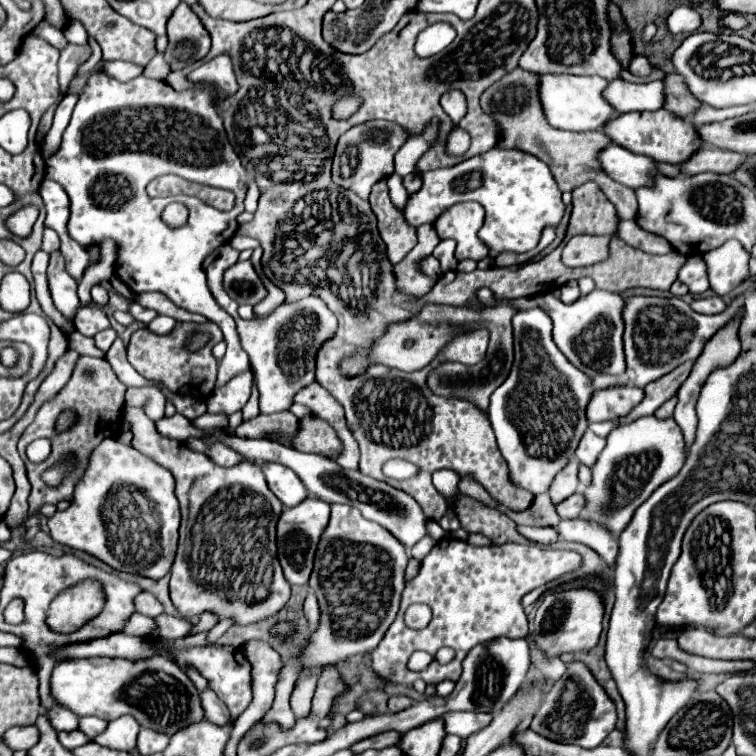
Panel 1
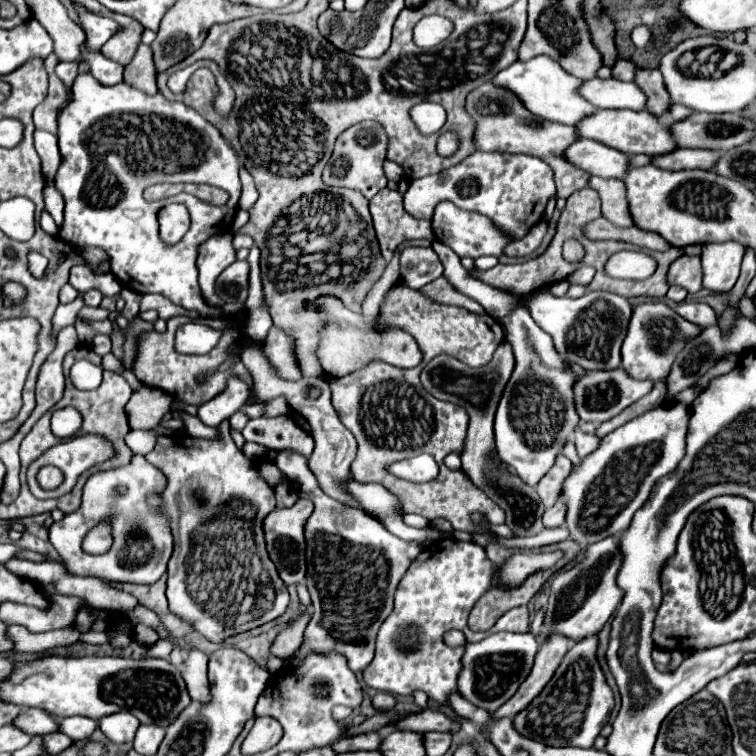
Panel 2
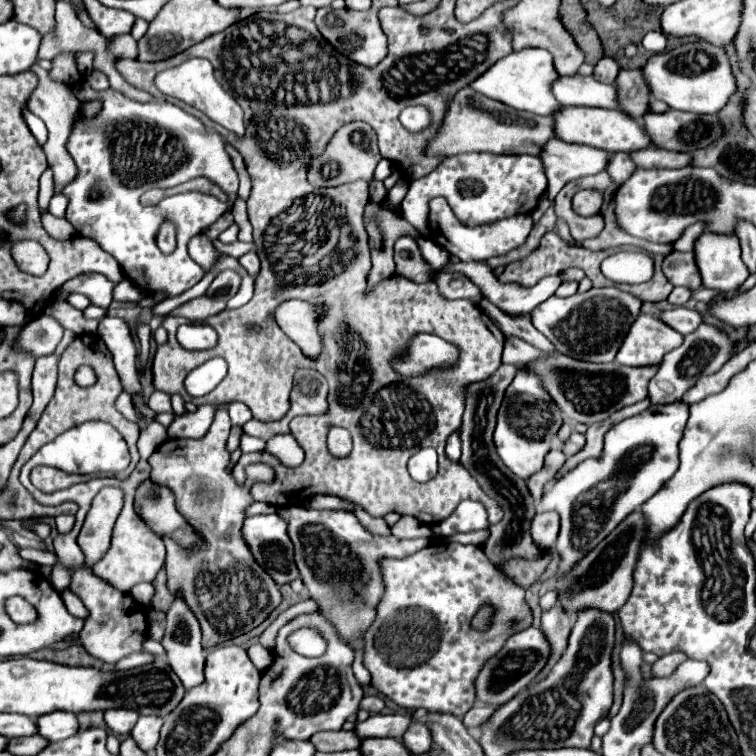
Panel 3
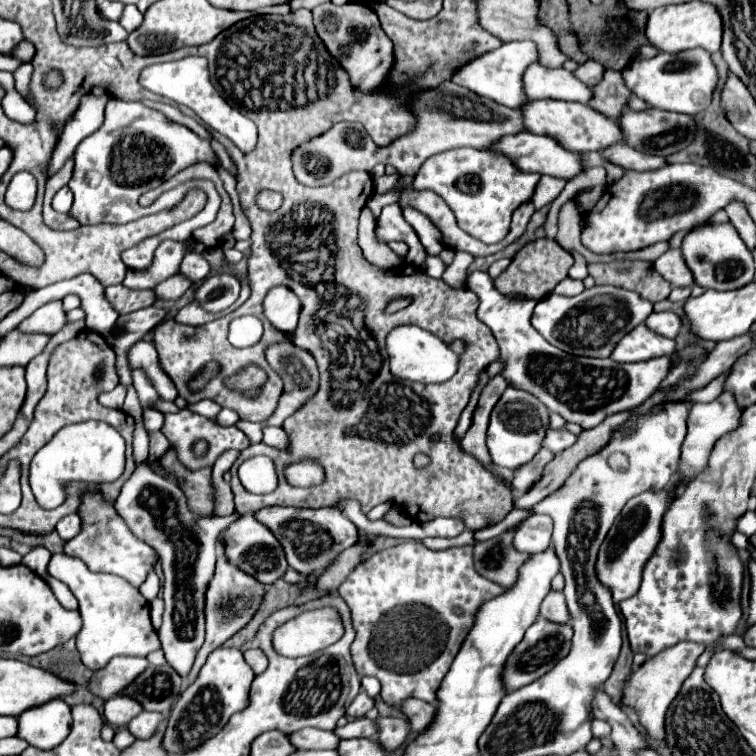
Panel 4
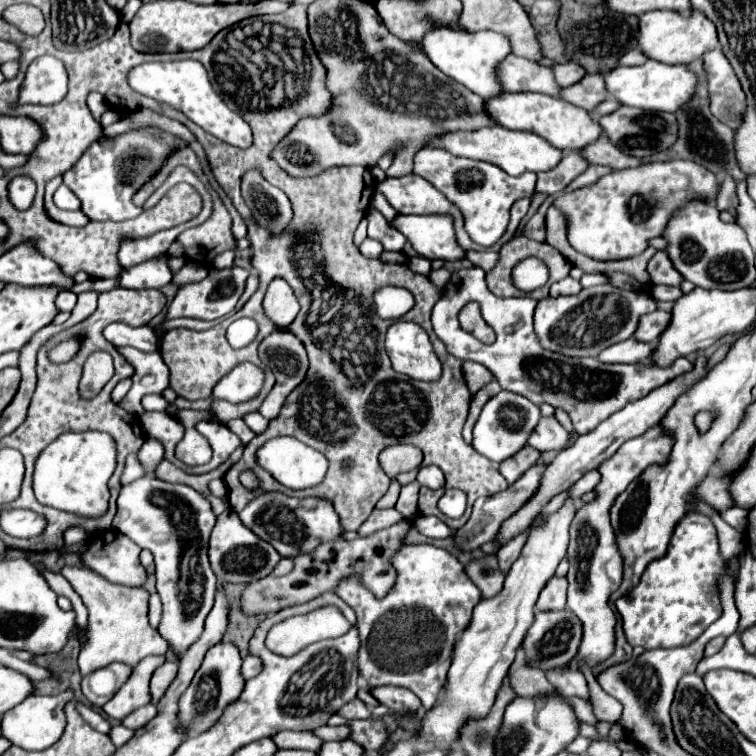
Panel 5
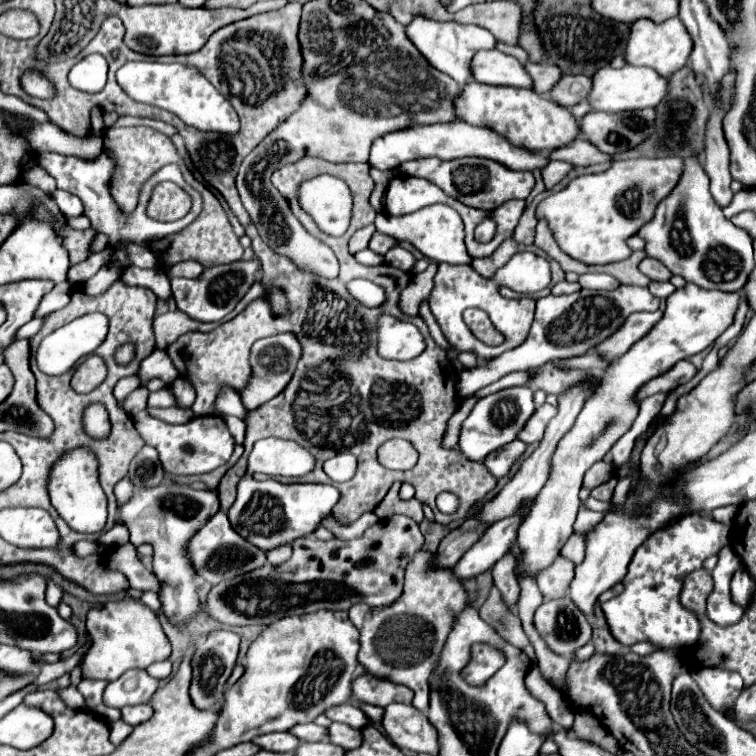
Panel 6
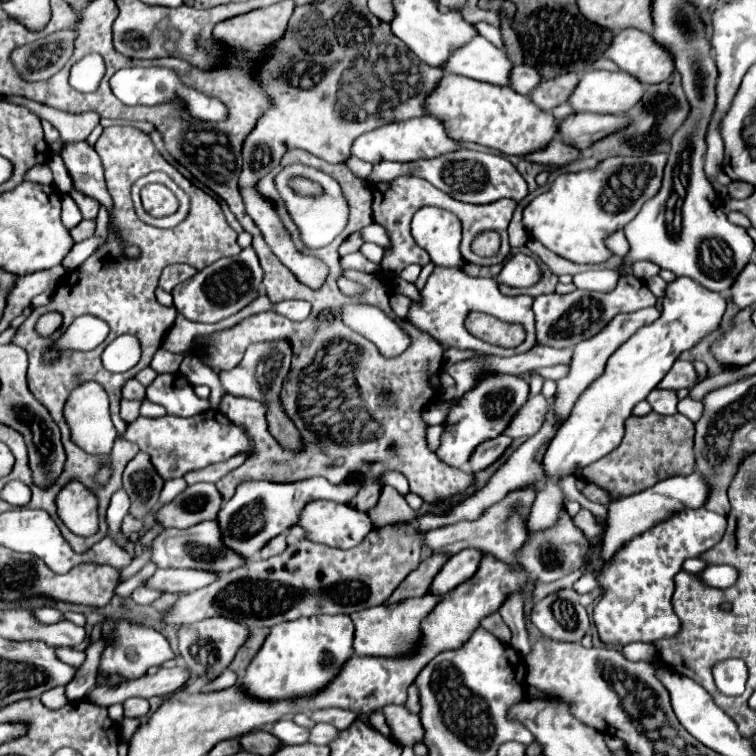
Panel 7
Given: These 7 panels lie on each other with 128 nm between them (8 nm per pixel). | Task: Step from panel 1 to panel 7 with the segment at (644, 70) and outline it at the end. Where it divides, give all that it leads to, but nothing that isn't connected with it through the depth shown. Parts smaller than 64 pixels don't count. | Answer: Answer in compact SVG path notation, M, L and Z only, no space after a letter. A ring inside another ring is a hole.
M514 66L512 72L510 72L510 88L518 94L528 94L538 82L540 82L540 74L534 70L534 68L528 68L528 66Z

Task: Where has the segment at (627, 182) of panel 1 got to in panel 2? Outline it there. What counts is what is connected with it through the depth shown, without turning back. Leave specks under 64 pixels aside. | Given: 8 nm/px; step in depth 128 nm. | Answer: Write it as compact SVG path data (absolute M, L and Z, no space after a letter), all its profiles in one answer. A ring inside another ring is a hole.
M576 140L564 150L566 162L602 178L624 178L628 172L628 154L608 148L596 140Z

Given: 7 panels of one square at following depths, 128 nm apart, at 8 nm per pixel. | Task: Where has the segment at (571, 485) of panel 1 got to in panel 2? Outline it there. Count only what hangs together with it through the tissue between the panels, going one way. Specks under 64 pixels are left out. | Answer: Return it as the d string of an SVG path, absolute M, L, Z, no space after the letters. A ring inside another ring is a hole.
M558 454L554 466L546 472L546 476L536 484L536 492L542 500L542 504L546 508L550 508L558 496L560 496L560 488L562 488L562 482L566 480L568 472L570 472L570 460L564 456L564 454Z

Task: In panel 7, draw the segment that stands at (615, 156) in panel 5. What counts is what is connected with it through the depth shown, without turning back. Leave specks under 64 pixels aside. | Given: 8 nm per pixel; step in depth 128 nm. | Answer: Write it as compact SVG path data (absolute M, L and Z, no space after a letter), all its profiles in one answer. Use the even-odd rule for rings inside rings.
M554 138L546 148L536 150L526 156L526 160L542 164L542 166L564 166L578 158L578 150L564 144L560 138Z

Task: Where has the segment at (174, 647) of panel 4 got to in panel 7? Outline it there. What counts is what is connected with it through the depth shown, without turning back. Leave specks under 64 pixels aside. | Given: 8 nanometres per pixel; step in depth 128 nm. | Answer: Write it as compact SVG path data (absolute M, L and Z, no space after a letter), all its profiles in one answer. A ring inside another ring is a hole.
M198 482L188 486L170 504L156 508L154 516L162 528L190 528L204 520L214 520L222 496L214 484ZM154 563L147 564L132 578L121 582L115 589L115 595L122 598L130 597L132 592L146 581L149 576L152 576L156 569L157 567Z

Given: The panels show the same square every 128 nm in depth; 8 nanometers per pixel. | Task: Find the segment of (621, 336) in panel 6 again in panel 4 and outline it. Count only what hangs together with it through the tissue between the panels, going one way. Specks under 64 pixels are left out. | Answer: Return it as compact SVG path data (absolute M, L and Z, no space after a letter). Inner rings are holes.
M652 312L652 316L646 320L646 326L660 336L676 338L682 328L682 320L674 312Z

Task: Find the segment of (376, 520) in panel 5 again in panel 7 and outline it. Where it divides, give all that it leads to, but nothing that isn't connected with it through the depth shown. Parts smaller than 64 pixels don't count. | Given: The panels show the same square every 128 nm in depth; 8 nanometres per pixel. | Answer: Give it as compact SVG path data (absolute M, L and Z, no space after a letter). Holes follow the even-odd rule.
M332 500L308 502L300 514L298 526L302 526L306 530L306 536L304 536L306 540L310 540L314 544L326 544L330 548L342 548L342 550L348 550L348 548L360 544L372 530L372 522L366 512L360 512L360 510L352 508L350 504L338 504Z

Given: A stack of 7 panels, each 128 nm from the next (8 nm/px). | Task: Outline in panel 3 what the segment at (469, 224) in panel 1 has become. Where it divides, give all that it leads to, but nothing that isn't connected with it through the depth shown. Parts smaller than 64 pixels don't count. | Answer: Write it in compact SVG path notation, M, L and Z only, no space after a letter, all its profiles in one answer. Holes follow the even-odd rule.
M432 198L430 200L430 236L436 244L446 248L450 254L458 256L462 262L482 262L492 256L506 254L518 246L524 244L526 236L532 230L532 216L520 214L512 216L508 220L500 220L500 224L488 224L484 228L466 228L458 222L454 212L450 210L448 202L444 198Z

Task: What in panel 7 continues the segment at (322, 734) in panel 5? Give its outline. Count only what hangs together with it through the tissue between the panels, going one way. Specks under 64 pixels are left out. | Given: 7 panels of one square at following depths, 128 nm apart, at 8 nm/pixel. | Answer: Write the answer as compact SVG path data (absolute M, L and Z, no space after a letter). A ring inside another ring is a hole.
M280 720L268 728L272 736L276 736L282 744L304 744L308 740L308 728L296 726L292 720Z

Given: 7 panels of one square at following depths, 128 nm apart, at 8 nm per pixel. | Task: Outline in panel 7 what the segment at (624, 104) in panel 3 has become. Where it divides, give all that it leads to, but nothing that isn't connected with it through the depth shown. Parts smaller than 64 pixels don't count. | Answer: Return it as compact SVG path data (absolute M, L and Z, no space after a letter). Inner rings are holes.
M568 72L564 76L552 78L552 80L542 80L528 96L542 112L550 112L552 108L556 108L568 100L568 96L576 84L578 84L578 76L574 72Z

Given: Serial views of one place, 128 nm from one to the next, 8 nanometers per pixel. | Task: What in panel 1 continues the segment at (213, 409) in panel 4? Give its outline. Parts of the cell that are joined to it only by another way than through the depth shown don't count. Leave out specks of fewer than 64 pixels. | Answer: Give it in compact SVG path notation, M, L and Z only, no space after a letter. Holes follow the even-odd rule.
M126 406L124 420L130 424L130 430L134 434L134 448L170 470L176 480L176 498L182 510L182 524L176 560L170 570L170 598L180 618L192 618L204 612L212 612L218 616L218 622L224 618L232 618L236 626L248 626L276 616L290 598L290 584L286 582L276 556L276 520L282 512L282 504L268 490L262 468L250 460L244 460L232 468L222 468L206 454L192 452L184 442L162 436L156 430L156 424L146 418L142 408Z

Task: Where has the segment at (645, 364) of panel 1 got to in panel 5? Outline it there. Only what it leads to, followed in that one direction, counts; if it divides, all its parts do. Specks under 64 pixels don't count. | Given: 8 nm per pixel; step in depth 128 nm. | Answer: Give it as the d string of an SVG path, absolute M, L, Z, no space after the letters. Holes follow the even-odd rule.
M628 338L620 344L608 346L604 352L598 354L598 360L604 364L636 364L646 360L652 354L654 344L644 344L634 338Z

